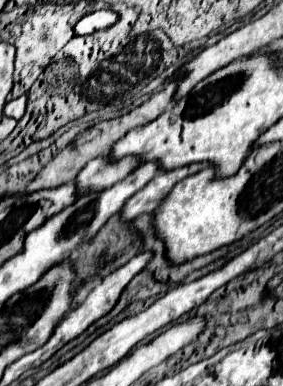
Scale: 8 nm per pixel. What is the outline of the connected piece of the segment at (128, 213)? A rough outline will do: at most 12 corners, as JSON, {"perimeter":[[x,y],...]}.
{"perimeter":[[191,164],[153,180],[119,210],[121,220],[151,214],[165,194],[207,164]]}

